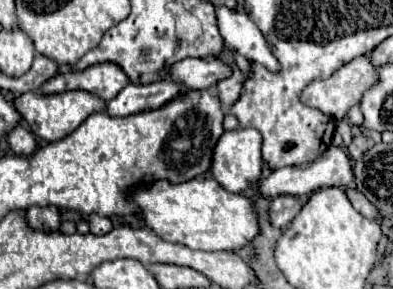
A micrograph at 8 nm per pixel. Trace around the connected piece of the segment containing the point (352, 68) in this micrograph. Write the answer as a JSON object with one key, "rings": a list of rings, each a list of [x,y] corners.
{"rings":[[[365,55],[355,57],[353,61],[345,63],[341,69],[337,69],[329,79],[309,83],[301,93],[301,103],[315,107],[329,117],[343,119],[343,115],[347,115],[347,111],[361,101],[361,95],[365,93],[365,89],[369,89],[375,83],[377,83],[377,73],[375,73],[375,67],[371,65],[369,57],[365,57]]]}

